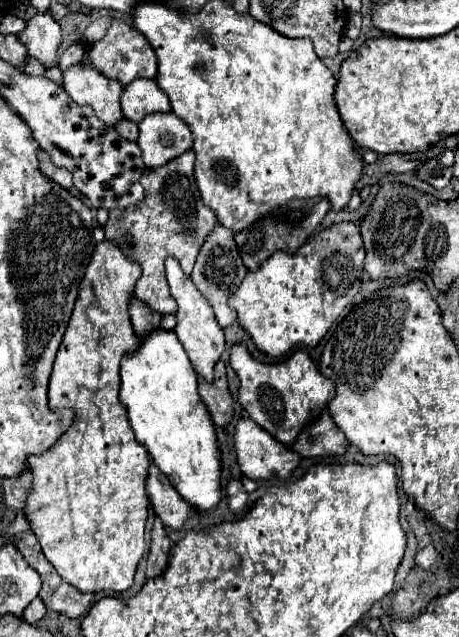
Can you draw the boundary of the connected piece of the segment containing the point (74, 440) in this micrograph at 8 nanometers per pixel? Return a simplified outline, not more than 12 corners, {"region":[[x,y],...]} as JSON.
{"region":[[95,245],[29,455],[27,519],[83,593],[129,589],[151,457],[119,403],[139,263]]}

